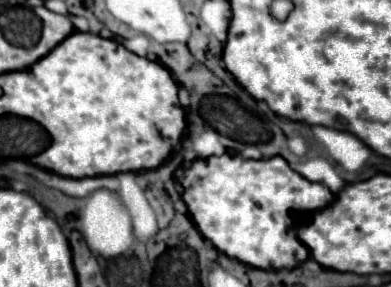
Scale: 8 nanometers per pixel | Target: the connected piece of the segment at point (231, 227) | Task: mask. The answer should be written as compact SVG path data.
M230 154L210 156L210 162L208 160L192 162L180 184L184 186L184 202L188 204L188 210L202 236L208 238L226 256L236 258L260 270L270 270L270 268L292 270L298 264L306 262L310 252L296 236L294 212L296 210L318 212L330 206L336 198L328 186L318 182L308 182L304 176L294 172L282 156L274 156L268 160L242 160L240 156L230 156Z

